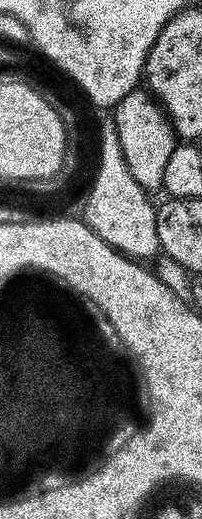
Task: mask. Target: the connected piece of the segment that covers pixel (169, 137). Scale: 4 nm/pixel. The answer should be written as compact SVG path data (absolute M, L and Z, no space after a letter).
M146 91L129 93L116 107L116 114L120 146L133 179L147 191L161 190L164 166L167 165L176 144L176 134L170 125L170 118Z

